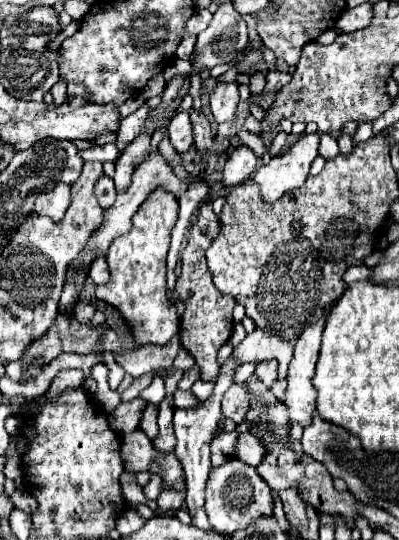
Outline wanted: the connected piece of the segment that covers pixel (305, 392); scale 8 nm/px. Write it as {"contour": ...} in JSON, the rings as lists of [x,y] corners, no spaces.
{"contour":[[[326,308],[324,318],[316,320],[316,324],[308,326],[302,336],[298,336],[294,358],[290,362],[288,370],[288,396],[286,406],[290,414],[290,422],[298,422],[302,426],[308,426],[312,422],[312,414],[316,412],[316,390],[312,384],[314,368],[320,352],[320,336],[326,324],[330,308]]]}

